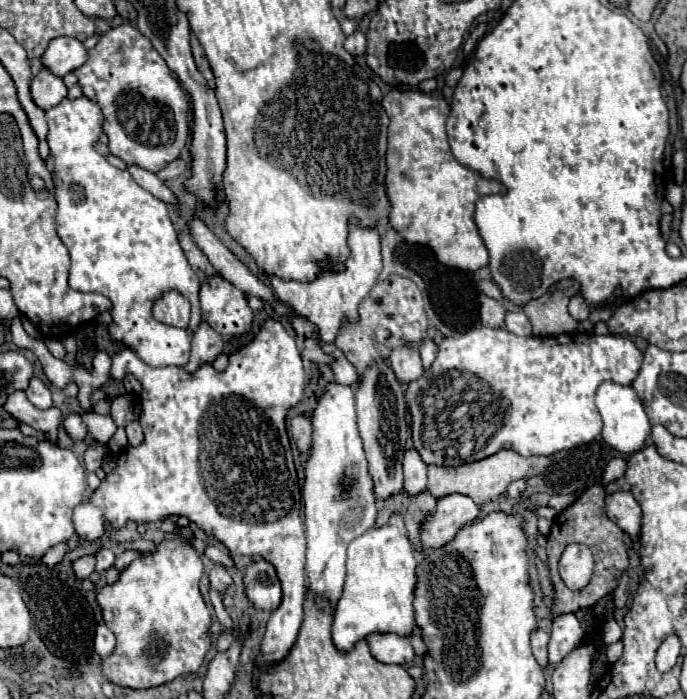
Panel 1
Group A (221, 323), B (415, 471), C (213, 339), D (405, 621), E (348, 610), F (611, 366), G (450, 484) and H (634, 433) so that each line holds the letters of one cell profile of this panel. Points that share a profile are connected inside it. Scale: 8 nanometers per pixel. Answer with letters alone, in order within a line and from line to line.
A
B
C
D E
F
G
H

